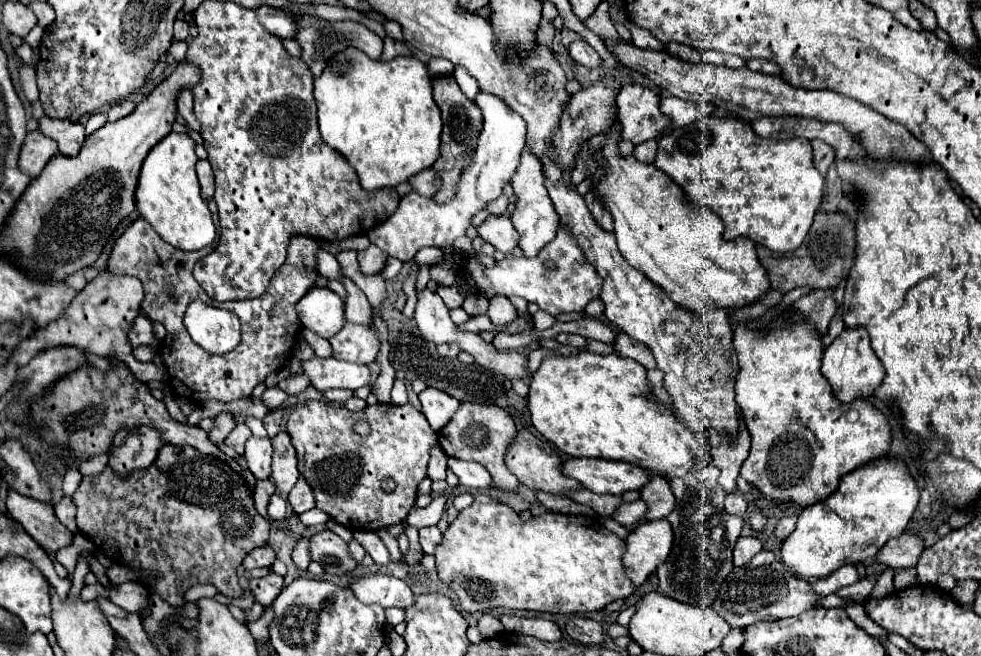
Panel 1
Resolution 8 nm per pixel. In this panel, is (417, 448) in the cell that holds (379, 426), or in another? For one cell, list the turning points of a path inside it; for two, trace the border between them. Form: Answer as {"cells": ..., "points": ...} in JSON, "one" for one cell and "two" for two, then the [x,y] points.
{"cells":"one","points":[[392,439]]}

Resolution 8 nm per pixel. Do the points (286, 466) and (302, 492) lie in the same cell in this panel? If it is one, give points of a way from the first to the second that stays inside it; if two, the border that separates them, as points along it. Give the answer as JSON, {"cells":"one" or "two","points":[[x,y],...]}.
{"cells":"two","points":[[287,494],[292,490],[292,487],[294,487],[296,481],[298,481],[298,479],[301,476]]}

